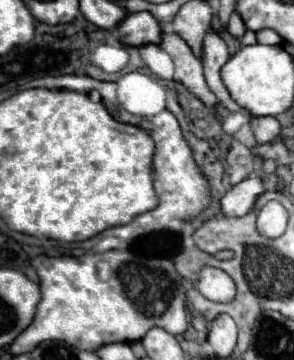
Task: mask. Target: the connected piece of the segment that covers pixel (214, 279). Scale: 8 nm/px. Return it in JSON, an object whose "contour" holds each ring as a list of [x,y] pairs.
{"contour":[[[203,267],[203,271],[197,275],[193,285],[205,297],[211,297],[213,301],[219,301],[219,303],[231,303],[237,293],[233,279],[223,269],[217,269],[217,267]]]}

